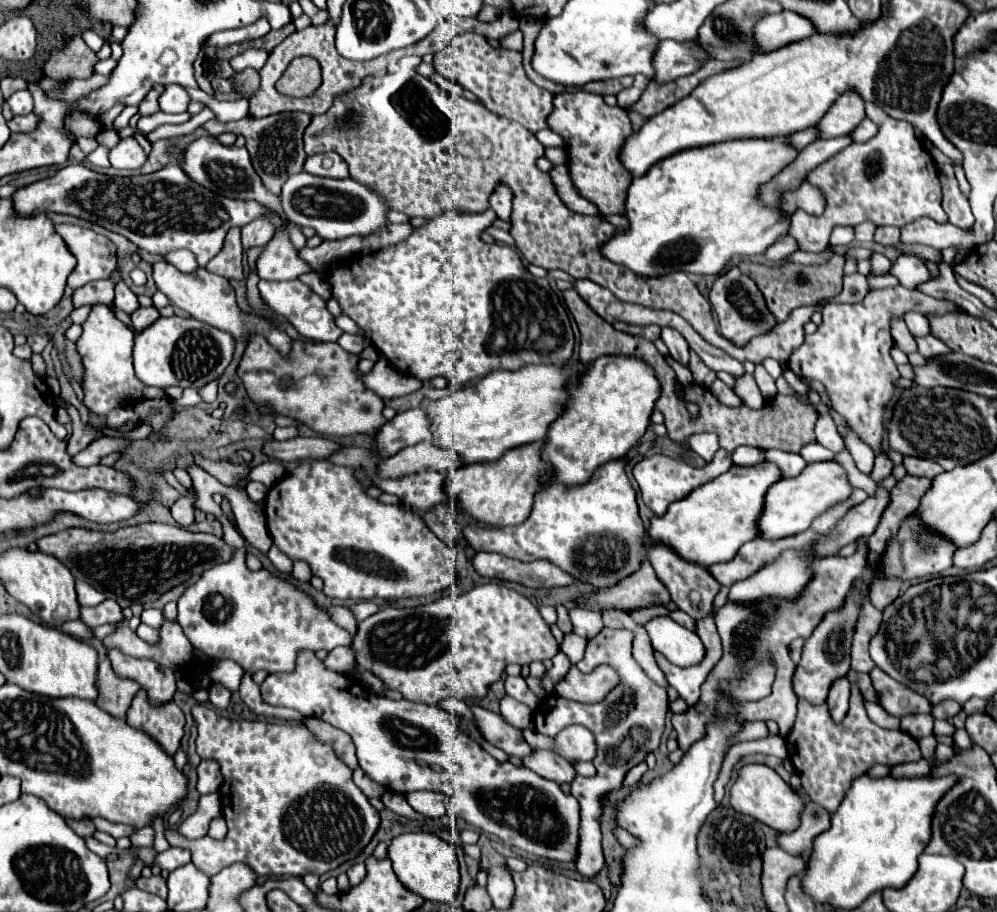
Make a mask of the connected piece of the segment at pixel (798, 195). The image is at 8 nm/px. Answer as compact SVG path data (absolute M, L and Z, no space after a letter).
M803 182L795 192L783 194L783 210L787 214L793 214L795 208L803 208L805 212L813 212L819 216L825 208L825 198L821 190L813 188L809 182Z

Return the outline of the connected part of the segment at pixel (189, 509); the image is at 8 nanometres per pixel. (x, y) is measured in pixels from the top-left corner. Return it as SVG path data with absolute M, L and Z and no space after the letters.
M183 496L181 500L177 500L173 506L171 506L171 516L177 524L181 526L189 526L193 524L193 496Z

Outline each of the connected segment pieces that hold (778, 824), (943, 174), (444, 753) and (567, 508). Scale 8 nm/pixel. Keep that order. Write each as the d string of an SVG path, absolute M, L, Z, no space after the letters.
M747 764L739 770L737 780L731 788L731 806L735 812L753 816L771 826L773 830L781 832L795 830L795 826L799 824L799 812L803 810L801 798L791 790L787 782L781 780L781 776L773 768L765 764Z
M937 164L939 170L939 182L943 190L943 208L949 216L949 222L959 228L971 228L973 226L973 214L969 206L969 198L959 190L957 178L953 174L951 164Z
M299 650L299 658L295 662L295 670L291 674L269 674L261 684L261 694L267 704L273 706L289 706L299 710L305 716L321 718L331 726L339 726L345 730L357 748L359 766L365 774L385 786L387 790L407 794L415 790L433 790L443 792L449 800L449 810L455 812L457 818L463 818L467 824L485 830L489 834L499 836L513 846L551 860L567 862L575 860L577 850L577 828L579 828L579 804L573 796L561 792L559 784L549 782L537 776L529 768L517 768L511 762L499 764L489 752L485 752L459 724L457 716L427 704L415 704L409 700L389 700L373 694L369 688L357 686L355 680L325 670L323 662L315 658L311 650Z
M619 458L613 462L607 462L601 466L593 478L583 484L583 486L549 486L547 490L539 490L535 494L535 504L531 510L531 516L521 524L521 526L507 526L507 528L497 528L497 526L467 526L465 528L465 538L475 550L485 550L485 552L499 552L503 556L521 560L521 562L533 562L533 560L549 560L555 562L561 570L571 574L583 584L591 586L613 586L625 576L633 574L641 560L645 558L645 530L643 522L637 512L637 494L635 488L631 486L627 474L625 474L625 464L627 460Z

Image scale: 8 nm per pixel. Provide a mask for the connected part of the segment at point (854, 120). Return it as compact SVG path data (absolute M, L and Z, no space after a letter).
M841 94L837 102L827 110L827 114L821 118L821 122L815 126L819 130L819 138L837 138L837 136L849 136L859 122L865 118L863 100L857 94Z

